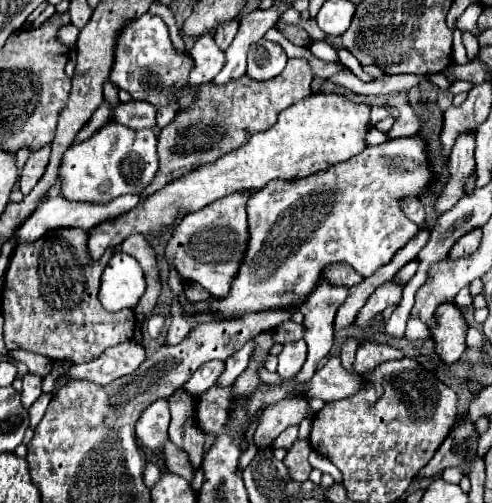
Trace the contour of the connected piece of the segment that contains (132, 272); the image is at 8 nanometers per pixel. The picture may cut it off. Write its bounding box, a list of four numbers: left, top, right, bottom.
[98,252,146,312]

